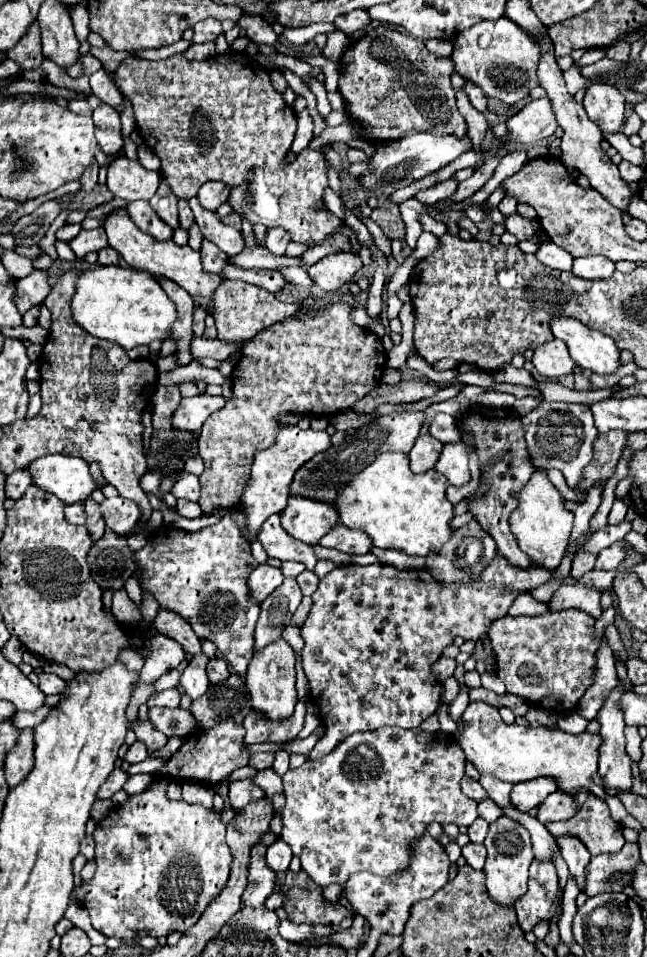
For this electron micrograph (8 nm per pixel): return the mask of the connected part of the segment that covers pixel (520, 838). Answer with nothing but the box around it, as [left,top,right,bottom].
[484,818,534,906]

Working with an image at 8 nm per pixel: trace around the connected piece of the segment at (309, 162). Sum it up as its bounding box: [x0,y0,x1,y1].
[116,52,342,248]

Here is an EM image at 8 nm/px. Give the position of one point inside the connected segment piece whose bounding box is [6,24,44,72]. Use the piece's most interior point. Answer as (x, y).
(28, 53)

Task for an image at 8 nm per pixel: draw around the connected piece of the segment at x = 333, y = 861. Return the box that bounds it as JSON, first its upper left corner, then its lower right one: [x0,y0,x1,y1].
[282,726,478,886]

